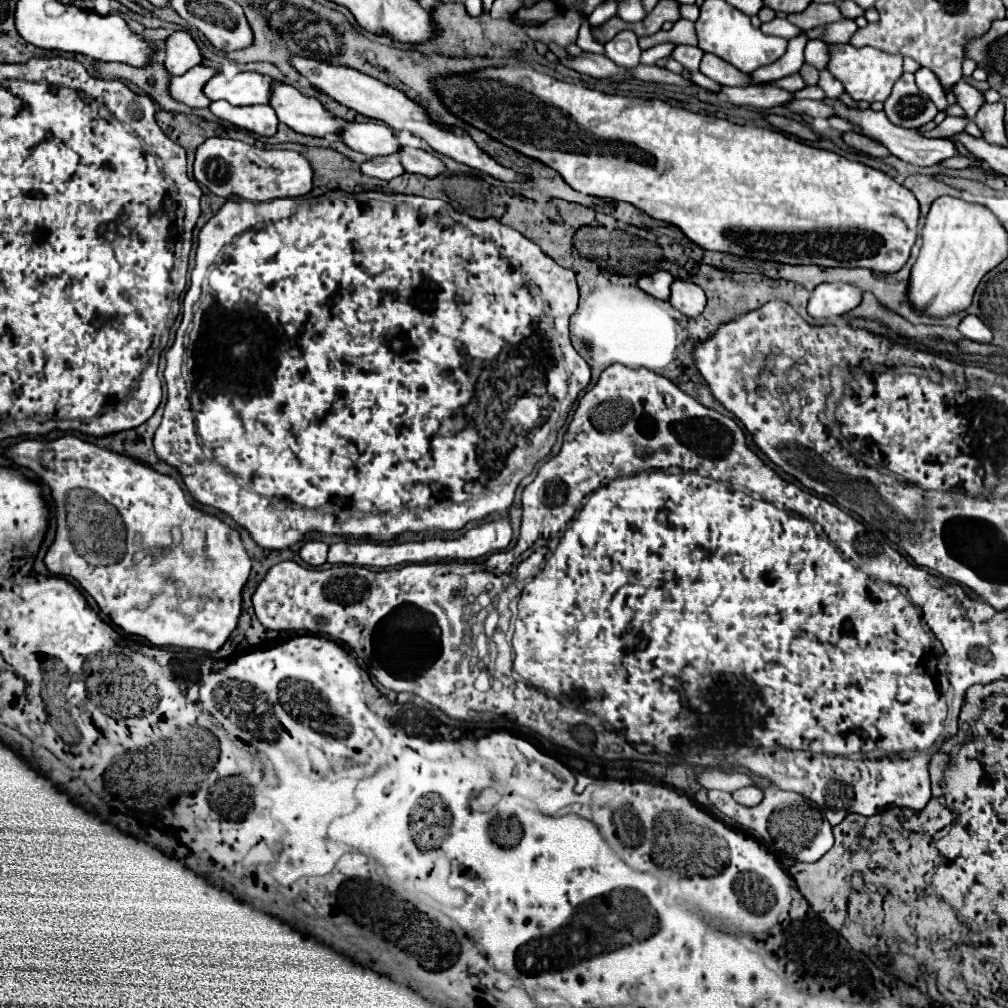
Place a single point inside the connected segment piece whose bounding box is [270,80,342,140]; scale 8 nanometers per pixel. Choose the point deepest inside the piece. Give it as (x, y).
(305, 114)

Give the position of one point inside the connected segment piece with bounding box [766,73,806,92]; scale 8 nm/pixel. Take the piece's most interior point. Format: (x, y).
(792, 83)

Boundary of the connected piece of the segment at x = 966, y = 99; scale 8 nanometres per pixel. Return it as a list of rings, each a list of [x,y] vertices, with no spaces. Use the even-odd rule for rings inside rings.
[[[964,80],[954,84],[954,94],[956,94],[956,100],[958,100],[958,104],[962,106],[962,110],[966,112],[968,118],[974,118],[978,108],[984,104],[982,92],[978,92],[974,86],[966,84]]]

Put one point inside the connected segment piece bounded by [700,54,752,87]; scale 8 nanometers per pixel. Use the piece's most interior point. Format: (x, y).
(720, 71)

